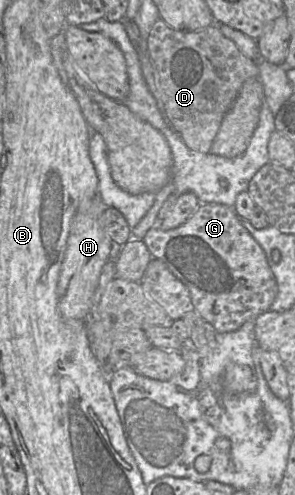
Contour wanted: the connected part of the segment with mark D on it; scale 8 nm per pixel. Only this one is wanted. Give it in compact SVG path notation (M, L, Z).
M159 18L147 38L149 56L158 77L163 101L163 116L179 134L186 146L200 153L209 153L222 120L234 104L243 83L259 75L259 65L241 53L237 45L223 35L218 25L201 30L178 30Z

